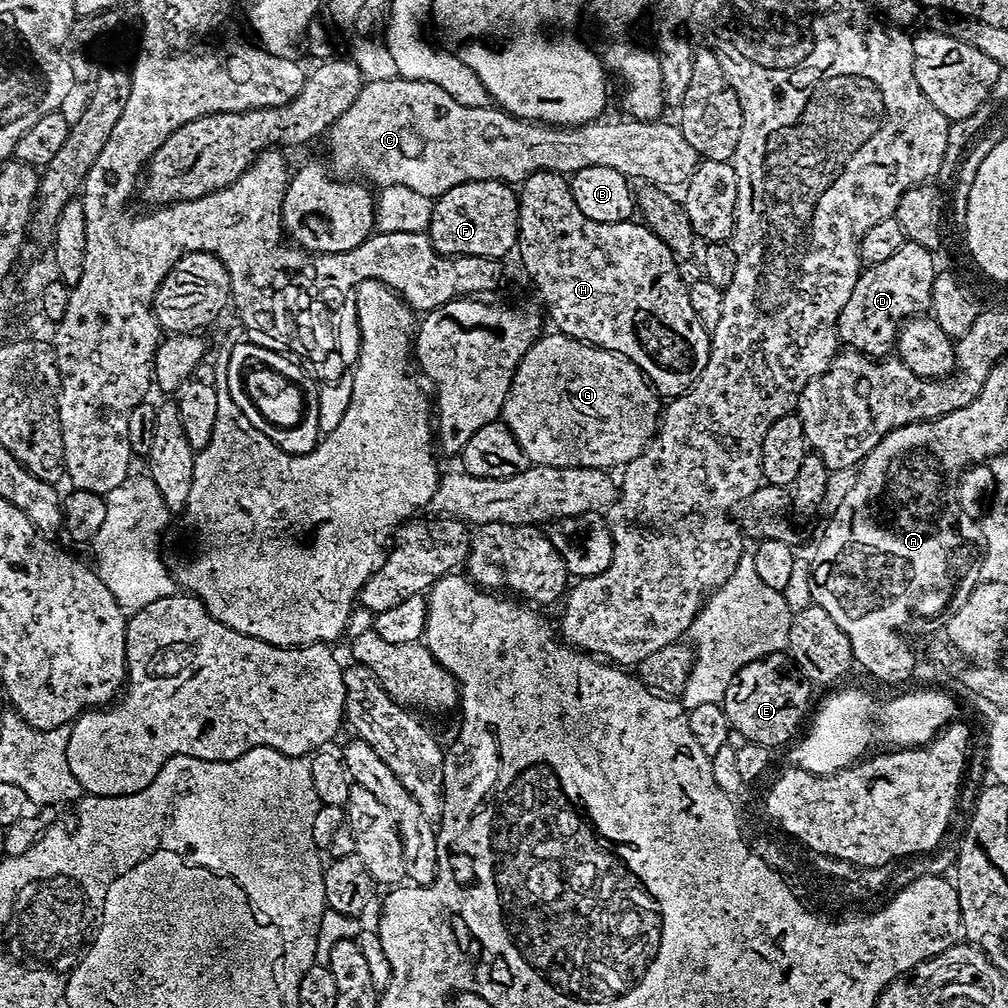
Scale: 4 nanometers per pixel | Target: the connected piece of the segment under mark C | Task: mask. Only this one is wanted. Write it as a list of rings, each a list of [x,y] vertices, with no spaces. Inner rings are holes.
[[[396,75],[388,81],[368,80],[350,108],[330,125],[326,133],[327,163],[333,173],[344,178],[359,178],[380,188],[391,184],[410,186],[410,190],[418,190],[418,194],[433,198],[446,194],[446,190],[454,186],[462,186],[462,182],[500,180],[504,184],[519,186],[535,172],[571,174],[586,170],[586,166],[610,166],[610,170],[618,170],[626,177],[638,176],[639,181],[647,185],[687,184],[702,158],[694,146],[686,142],[679,123],[667,124],[664,118],[623,119],[607,124],[607,119],[601,118],[591,124],[575,126],[520,120],[499,106],[475,108],[463,105],[434,82],[412,81]]]

